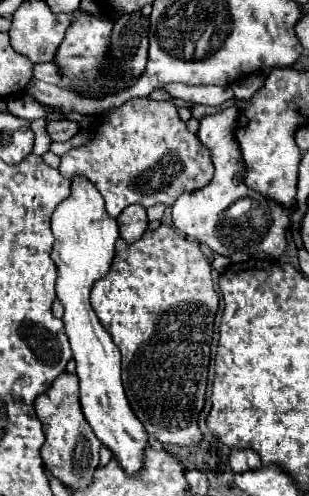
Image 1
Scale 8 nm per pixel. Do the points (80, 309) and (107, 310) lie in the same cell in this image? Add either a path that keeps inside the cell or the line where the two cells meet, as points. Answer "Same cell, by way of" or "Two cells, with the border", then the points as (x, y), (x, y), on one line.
Two cells, with the border (120, 237), (115, 244), (115, 257), (113, 258), (109, 273), (93, 284), (90, 303), (99, 322), (105, 327), (105, 330), (120, 350), (124, 388)

